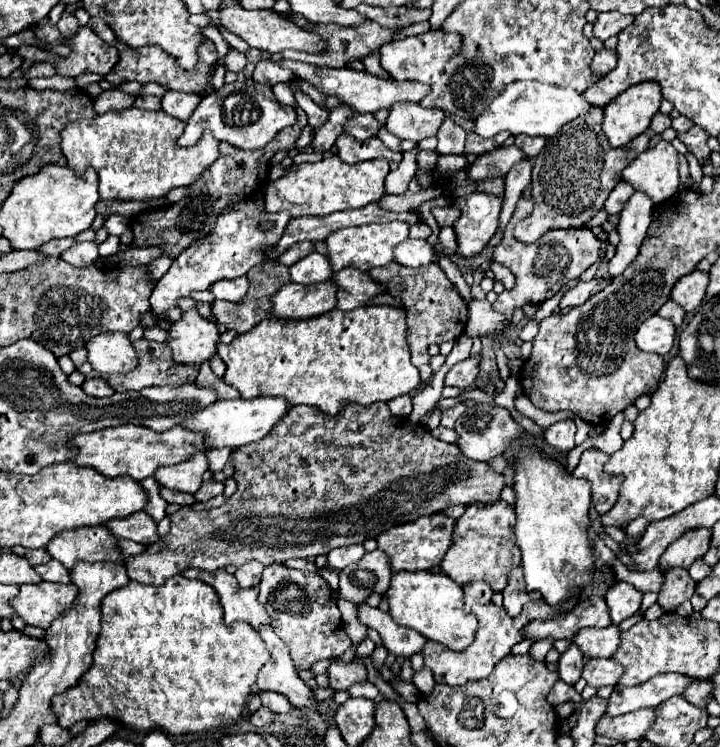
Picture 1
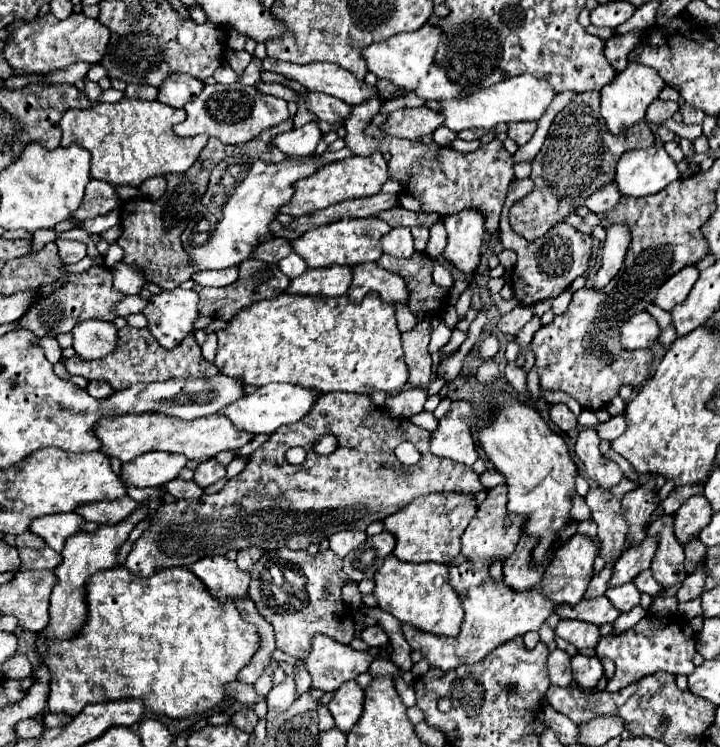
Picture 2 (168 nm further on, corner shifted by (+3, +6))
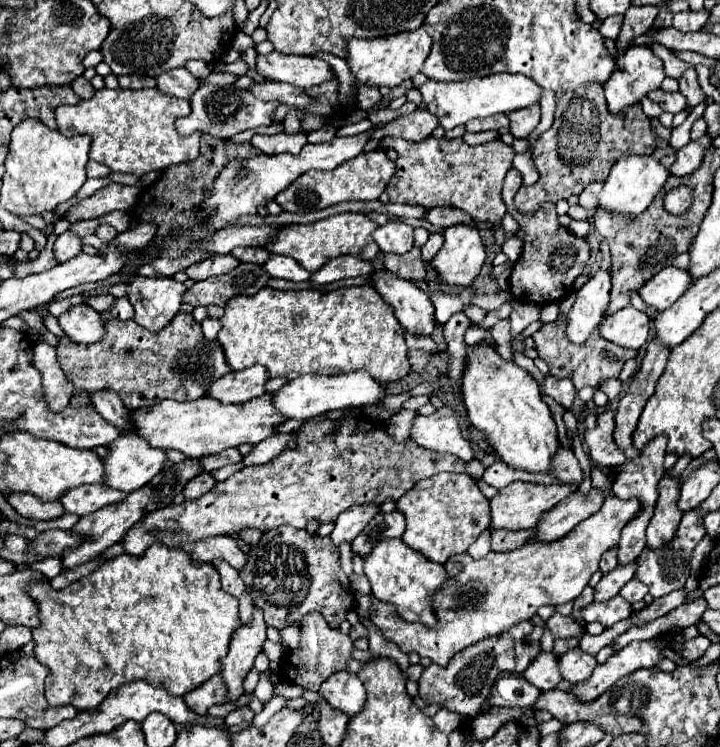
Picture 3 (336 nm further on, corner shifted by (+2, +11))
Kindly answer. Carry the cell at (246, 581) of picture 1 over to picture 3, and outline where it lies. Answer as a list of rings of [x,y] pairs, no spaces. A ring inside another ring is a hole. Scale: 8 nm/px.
[[[244,529],[238,537],[242,539],[242,543],[246,543],[246,545],[250,545],[250,547],[256,547],[256,545],[260,543],[262,533],[260,533],[258,529]]]

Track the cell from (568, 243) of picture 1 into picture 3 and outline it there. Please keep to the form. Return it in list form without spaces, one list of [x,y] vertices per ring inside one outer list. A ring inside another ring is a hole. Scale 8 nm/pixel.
[[[510,169],[504,179],[502,189],[502,201],[508,207],[508,213],[518,221],[520,229],[514,233],[518,239],[522,239],[522,255],[512,267],[510,275],[510,291],[512,297],[516,297],[522,303],[552,303],[560,301],[564,295],[568,295],[572,289],[574,279],[584,271],[588,259],[590,259],[590,245],[584,237],[576,237],[568,227],[564,227],[558,221],[554,205],[544,205],[544,209],[536,211],[536,217],[524,217],[514,207],[514,195],[522,187],[522,175],[516,169]]]

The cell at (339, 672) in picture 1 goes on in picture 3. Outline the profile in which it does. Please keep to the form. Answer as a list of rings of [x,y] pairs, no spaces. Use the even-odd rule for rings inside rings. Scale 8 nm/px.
[[[308,613],[308,617],[304,617],[304,621],[302,621],[300,631],[302,631],[300,649],[294,649],[288,653],[284,671],[292,683],[304,685],[310,691],[318,691],[320,685],[330,675],[348,667],[348,661],[352,659],[352,651],[354,651],[354,641],[348,635],[340,633],[338,629],[332,629],[324,621],[324,617],[320,617],[320,613]]]

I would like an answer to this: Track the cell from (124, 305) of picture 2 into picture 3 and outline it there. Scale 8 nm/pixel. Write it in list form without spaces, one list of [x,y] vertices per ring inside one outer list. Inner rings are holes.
[[[98,295],[98,297],[90,297],[86,303],[90,307],[94,307],[98,313],[102,313],[102,311],[110,311],[110,307],[114,305],[114,301],[116,301],[114,295]]]

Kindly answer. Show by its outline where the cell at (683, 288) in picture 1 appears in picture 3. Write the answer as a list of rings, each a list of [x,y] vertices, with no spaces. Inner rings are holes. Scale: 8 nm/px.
[[[664,267],[644,289],[640,289],[640,297],[656,307],[658,311],[668,309],[688,287],[692,285],[692,277],[686,269],[678,267]]]

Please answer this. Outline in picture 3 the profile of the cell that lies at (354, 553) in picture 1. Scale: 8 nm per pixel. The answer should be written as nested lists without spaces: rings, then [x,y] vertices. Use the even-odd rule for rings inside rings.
[[[358,505],[358,507],[350,507],[348,511],[344,511],[336,523],[334,523],[334,531],[330,535],[332,543],[338,547],[342,543],[352,543],[356,539],[356,535],[370,523],[370,519],[378,513],[376,505]]]

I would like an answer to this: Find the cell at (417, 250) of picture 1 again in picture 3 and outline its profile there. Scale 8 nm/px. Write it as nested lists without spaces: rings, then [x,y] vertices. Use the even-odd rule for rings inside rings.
[[[390,221],[374,231],[374,241],[384,253],[408,253],[412,249],[412,227],[400,221]]]

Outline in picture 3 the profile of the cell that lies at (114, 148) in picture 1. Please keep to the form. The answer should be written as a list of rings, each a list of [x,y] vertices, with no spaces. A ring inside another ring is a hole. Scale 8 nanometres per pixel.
[[[100,89],[88,101],[76,105],[58,105],[56,123],[58,131],[66,137],[88,135],[92,139],[90,159],[98,161],[114,173],[146,175],[150,171],[162,171],[168,165],[194,161],[200,153],[202,133],[182,137],[174,121],[190,113],[190,101],[168,97],[158,89]]]

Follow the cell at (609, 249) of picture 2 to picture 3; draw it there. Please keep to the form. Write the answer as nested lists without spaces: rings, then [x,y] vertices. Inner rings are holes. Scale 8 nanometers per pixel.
[[[600,269],[576,293],[576,303],[566,315],[566,333],[572,343],[584,343],[592,329],[602,321],[610,293],[610,269]]]

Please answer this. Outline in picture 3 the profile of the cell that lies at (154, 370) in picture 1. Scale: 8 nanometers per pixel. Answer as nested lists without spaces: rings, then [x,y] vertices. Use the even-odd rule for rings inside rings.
[[[188,313],[176,317],[176,321],[160,333],[140,327],[136,321],[110,319],[104,325],[104,341],[96,345],[76,345],[64,337],[56,347],[58,363],[76,391],[86,391],[90,395],[100,389],[112,389],[122,397],[128,409],[138,409],[156,405],[156,401],[164,399],[198,399],[204,395],[204,385],[208,385],[208,381],[230,373],[220,343],[204,339],[200,323]]]

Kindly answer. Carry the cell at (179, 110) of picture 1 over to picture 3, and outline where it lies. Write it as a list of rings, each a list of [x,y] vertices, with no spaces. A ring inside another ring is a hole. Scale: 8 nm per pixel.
[[[186,67],[170,69],[170,71],[162,73],[156,81],[158,81],[158,89],[162,93],[172,95],[172,97],[180,97],[180,99],[190,99],[200,85],[200,81]]]

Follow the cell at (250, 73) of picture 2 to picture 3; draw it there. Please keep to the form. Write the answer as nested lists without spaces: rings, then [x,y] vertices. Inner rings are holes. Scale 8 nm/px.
[[[212,72],[207,78],[200,80],[200,85],[204,83],[210,83],[213,85],[220,85],[220,87],[224,87],[226,83],[234,83],[238,79],[238,75],[234,75],[234,73],[215,73]]]

